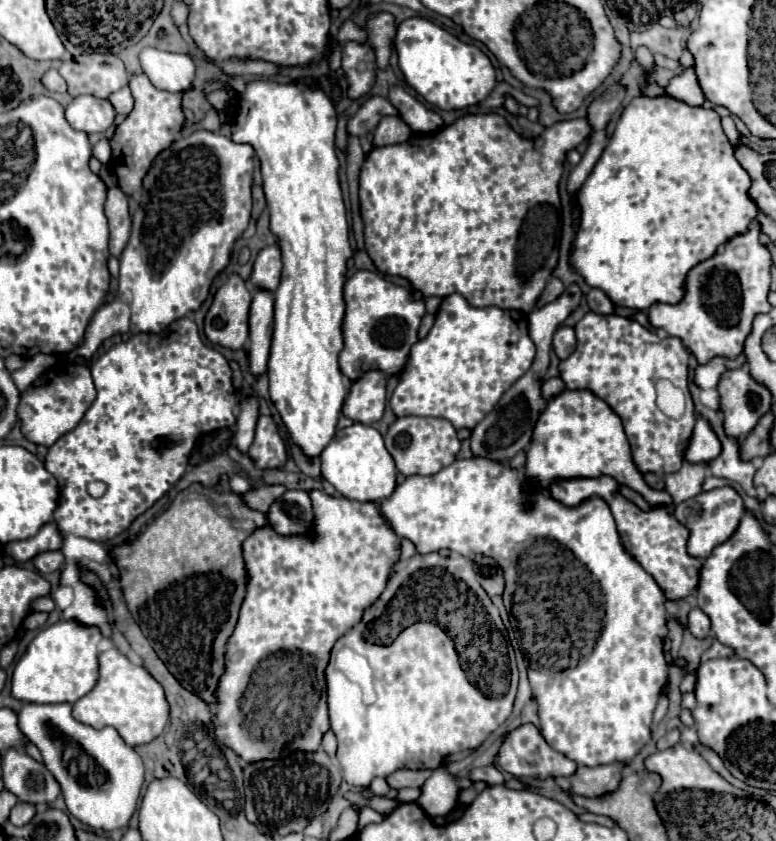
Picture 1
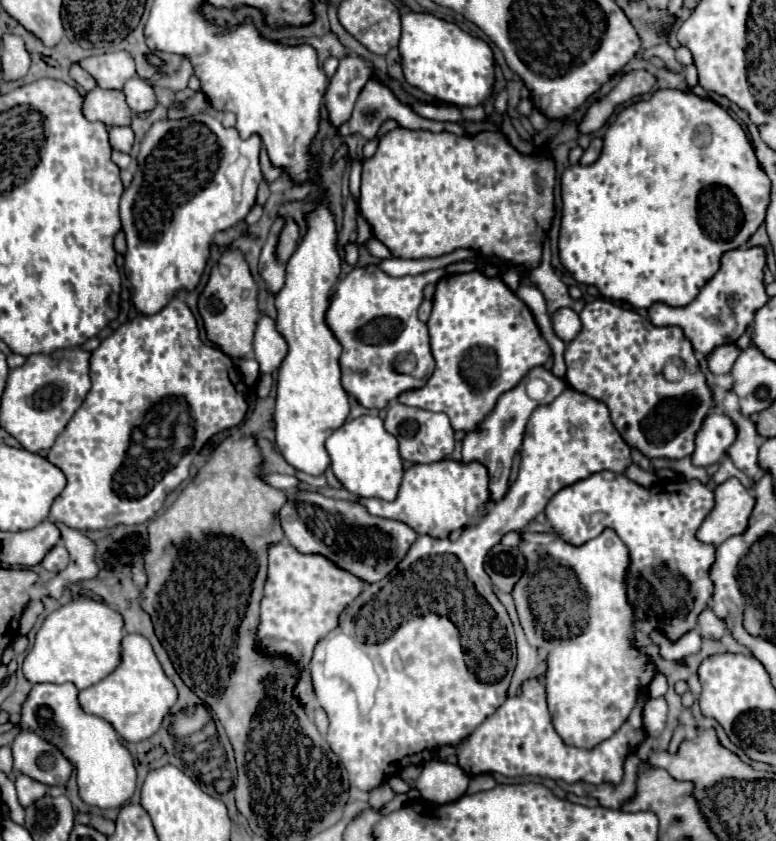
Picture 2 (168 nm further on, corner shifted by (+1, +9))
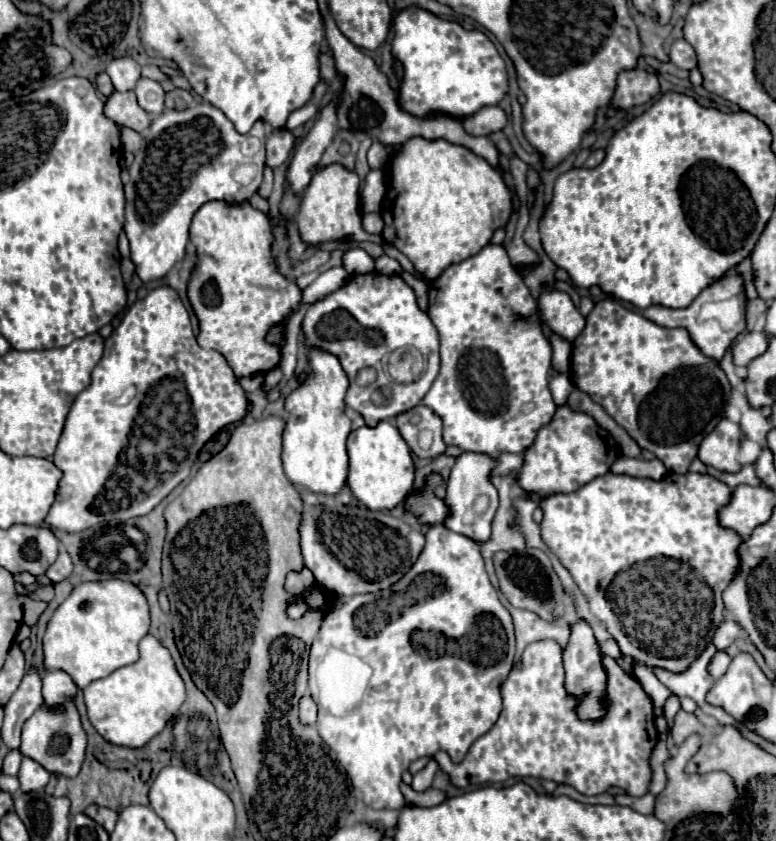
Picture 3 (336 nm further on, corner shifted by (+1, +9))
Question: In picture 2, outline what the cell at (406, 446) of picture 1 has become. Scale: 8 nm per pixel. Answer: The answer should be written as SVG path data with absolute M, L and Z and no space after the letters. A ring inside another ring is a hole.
M394 403L384 419L384 429L400 443L400 457L410 463L436 463L448 459L454 451L454 429L448 415L432 413L418 407Z

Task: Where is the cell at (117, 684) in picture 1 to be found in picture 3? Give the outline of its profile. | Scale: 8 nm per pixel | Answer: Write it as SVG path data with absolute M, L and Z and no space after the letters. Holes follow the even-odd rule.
M152 635L140 641L140 659L132 665L116 669L108 677L92 681L84 687L84 703L94 729L112 745L140 749L156 737L166 723L178 715L186 699L184 681L176 671L170 651Z

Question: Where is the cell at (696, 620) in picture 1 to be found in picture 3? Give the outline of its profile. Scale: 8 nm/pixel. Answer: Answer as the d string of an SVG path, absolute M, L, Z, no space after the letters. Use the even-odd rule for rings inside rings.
M726 619L718 629L716 629L716 635L714 635L714 645L718 651L724 651L728 649L740 635L740 625L734 623L732 619Z

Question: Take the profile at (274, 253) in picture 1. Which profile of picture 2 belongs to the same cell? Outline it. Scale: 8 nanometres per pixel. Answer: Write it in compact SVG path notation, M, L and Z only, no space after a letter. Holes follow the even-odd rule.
M294 221L286 223L284 231L280 231L280 243L276 245L276 255L280 255L280 263L286 263L290 259L290 255L298 245L298 239L300 239L298 225Z

